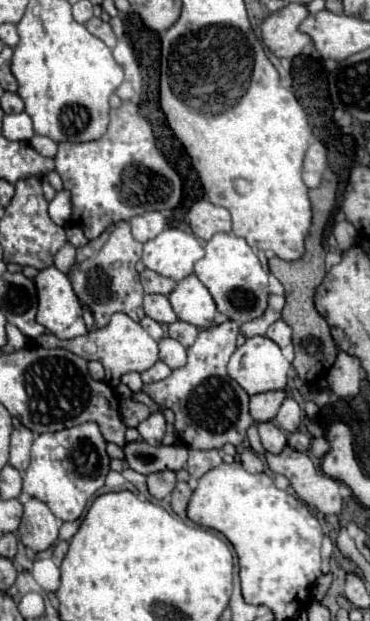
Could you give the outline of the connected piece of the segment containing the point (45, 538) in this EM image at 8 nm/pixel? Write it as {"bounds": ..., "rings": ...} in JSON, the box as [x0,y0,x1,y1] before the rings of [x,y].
{"bounds":[18,499,58,551],"rings":[[[30,499],[24,505],[24,517],[18,533],[20,541],[32,551],[46,551],[58,541],[58,521],[42,501]]]}

